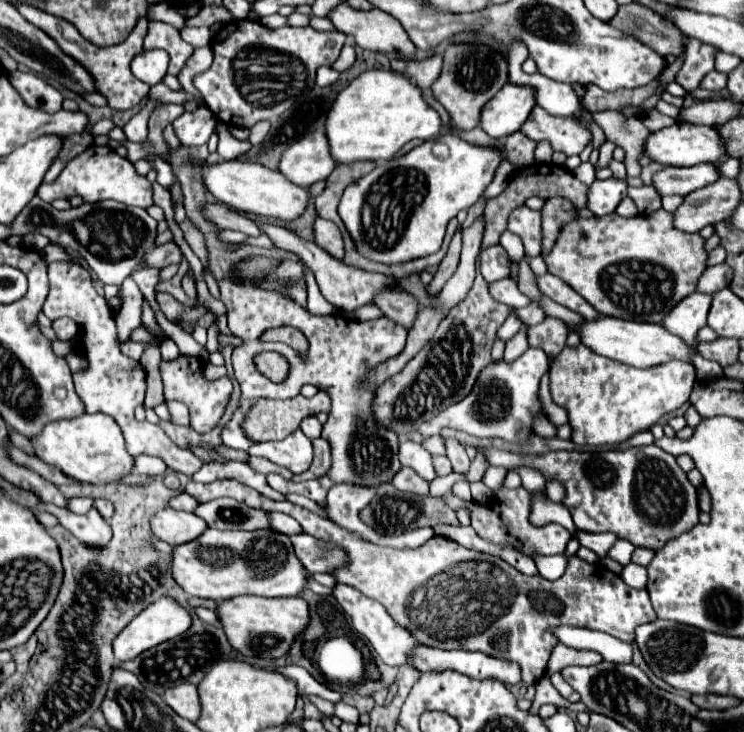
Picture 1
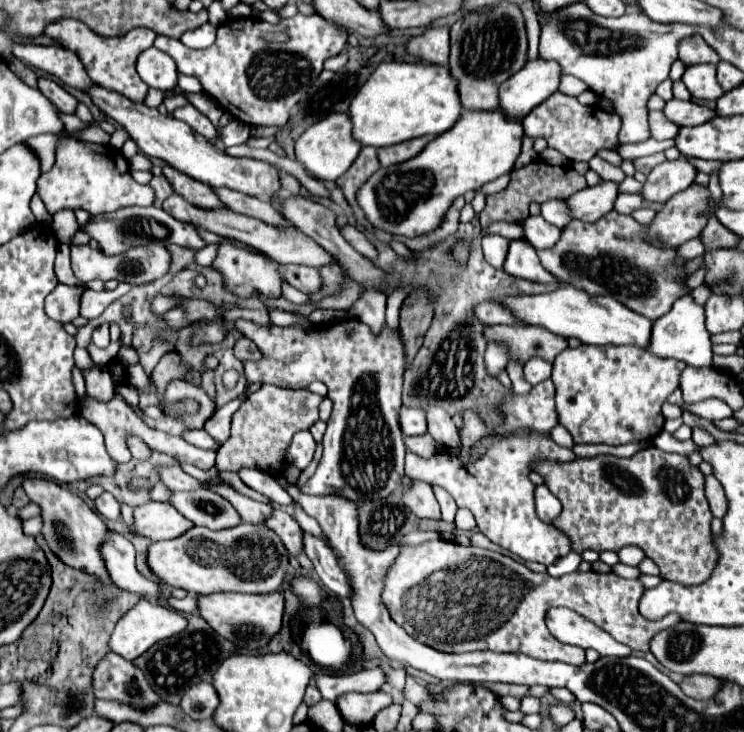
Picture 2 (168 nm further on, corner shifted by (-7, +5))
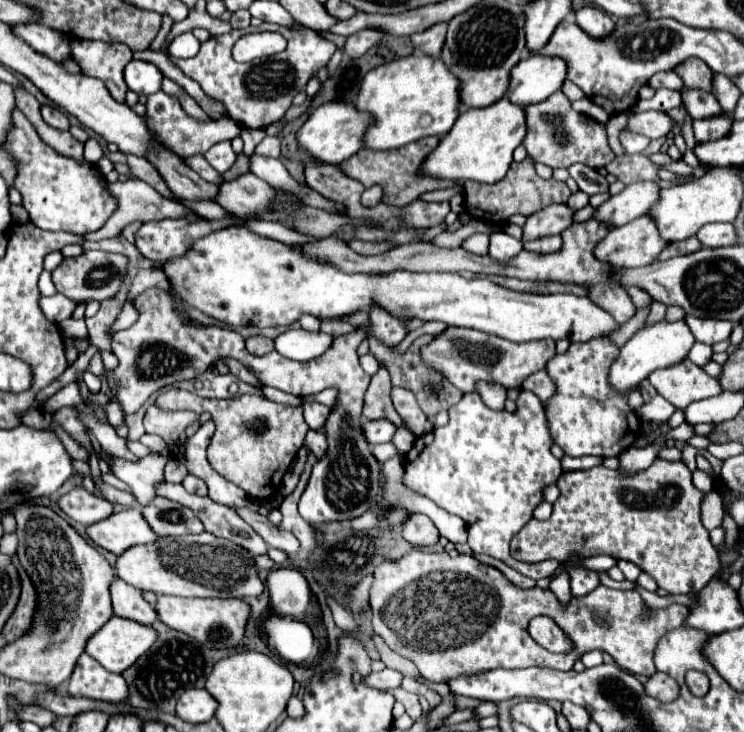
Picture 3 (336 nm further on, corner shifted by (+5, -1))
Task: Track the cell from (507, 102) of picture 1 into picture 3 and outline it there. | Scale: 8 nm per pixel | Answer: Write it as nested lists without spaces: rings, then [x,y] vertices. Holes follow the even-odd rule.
[[[532,54],[526,60],[520,60],[512,70],[512,84],[506,96],[522,106],[542,102],[562,88],[566,70],[566,62],[558,56]]]

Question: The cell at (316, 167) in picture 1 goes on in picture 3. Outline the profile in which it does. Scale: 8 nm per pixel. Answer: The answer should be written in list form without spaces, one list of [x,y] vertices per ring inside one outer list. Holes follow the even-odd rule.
[[[330,102],[318,106],[298,132],[298,146],[308,150],[320,164],[340,164],[364,148],[364,134],[374,124],[368,112],[360,112],[350,102]]]

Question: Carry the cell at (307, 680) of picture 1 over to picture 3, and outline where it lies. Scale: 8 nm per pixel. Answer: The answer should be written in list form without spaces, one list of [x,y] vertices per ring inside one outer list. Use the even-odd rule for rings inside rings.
[[[384,668],[382,672],[376,672],[376,674],[370,674],[366,678],[366,684],[374,686],[374,688],[380,688],[380,690],[392,690],[392,688],[398,688],[400,682],[402,682],[402,674],[398,670],[392,670],[392,668]]]

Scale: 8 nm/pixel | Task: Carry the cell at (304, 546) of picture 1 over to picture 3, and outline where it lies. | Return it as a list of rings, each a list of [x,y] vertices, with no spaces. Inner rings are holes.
[[[162,482],[156,486],[156,496],[164,496],[168,500],[174,500],[186,508],[190,508],[196,518],[204,524],[204,530],[212,536],[232,540],[234,544],[242,546],[248,552],[254,554],[266,554],[266,544],[232,512],[228,506],[222,506],[214,502],[212,498],[202,498],[202,496],[192,496],[184,490],[182,484],[172,484],[172,482]]]

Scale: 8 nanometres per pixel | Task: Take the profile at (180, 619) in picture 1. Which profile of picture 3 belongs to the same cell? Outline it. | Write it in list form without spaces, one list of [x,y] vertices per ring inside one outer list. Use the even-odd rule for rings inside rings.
[[[114,616],[88,642],[84,652],[98,660],[110,672],[124,672],[130,668],[156,640],[152,626],[144,628],[132,620]]]

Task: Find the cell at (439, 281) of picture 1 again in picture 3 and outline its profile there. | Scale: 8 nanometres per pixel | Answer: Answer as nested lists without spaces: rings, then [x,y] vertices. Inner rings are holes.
[[[380,368],[376,372],[376,376],[370,380],[370,386],[366,390],[362,416],[368,418],[368,420],[382,420],[382,418],[386,418],[392,424],[396,424],[398,428],[408,428],[404,424],[404,420],[398,416],[398,412],[392,408],[390,388],[392,388],[390,376],[388,376],[386,368]]]

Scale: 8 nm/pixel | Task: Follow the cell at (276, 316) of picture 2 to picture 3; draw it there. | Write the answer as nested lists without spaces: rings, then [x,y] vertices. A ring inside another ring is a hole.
[[[290,328],[280,334],[274,344],[276,352],[292,360],[308,360],[324,354],[334,342],[334,336],[324,332],[306,332],[302,328]]]

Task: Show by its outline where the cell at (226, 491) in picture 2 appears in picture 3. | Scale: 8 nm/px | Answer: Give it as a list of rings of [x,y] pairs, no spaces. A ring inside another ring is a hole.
[[[106,454],[106,460],[110,462],[110,472],[134,490],[134,496],[138,498],[140,506],[150,504],[150,500],[154,500],[152,484],[156,484],[156,480],[164,480],[164,460],[156,460],[156,454],[144,456],[140,462],[128,462],[112,454]]]

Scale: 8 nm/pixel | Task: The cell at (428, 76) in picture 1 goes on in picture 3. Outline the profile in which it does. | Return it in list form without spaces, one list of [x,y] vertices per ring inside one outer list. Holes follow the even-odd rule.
[[[438,22],[434,24],[432,28],[424,30],[424,32],[418,32],[418,34],[412,34],[412,44],[418,52],[422,54],[428,54],[428,56],[434,56],[438,58],[440,52],[442,52],[442,46],[444,46],[444,38],[446,38],[446,28],[448,24],[446,22]]]

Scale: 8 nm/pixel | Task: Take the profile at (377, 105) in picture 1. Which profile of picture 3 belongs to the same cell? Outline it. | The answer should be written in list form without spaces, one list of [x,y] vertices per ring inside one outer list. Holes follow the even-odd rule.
[[[410,54],[370,70],[356,100],[358,110],[370,112],[376,124],[368,128],[364,142],[372,150],[400,148],[422,136],[444,136],[460,114],[460,80],[440,58]]]

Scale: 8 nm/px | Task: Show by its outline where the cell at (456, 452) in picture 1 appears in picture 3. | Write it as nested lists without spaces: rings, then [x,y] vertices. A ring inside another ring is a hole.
[[[392,388],[390,398],[392,398],[392,404],[394,404],[396,412],[408,424],[408,428],[412,428],[412,432],[416,436],[422,436],[424,432],[430,432],[432,430],[432,424],[428,422],[426,414],[416,404],[416,398],[412,396],[412,392],[408,392],[404,388]]]

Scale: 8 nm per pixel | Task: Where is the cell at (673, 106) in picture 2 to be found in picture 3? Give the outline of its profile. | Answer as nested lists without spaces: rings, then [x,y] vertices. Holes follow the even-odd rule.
[[[638,112],[638,114],[628,114],[628,124],[626,128],[634,134],[642,134],[648,138],[660,138],[668,136],[672,130],[674,122],[666,112]]]

